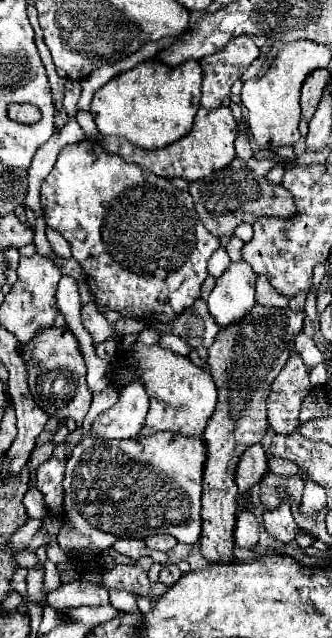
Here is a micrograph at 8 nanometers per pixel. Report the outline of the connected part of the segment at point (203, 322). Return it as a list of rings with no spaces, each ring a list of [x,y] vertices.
[[[199,299],[193,309],[189,309],[189,313],[183,313],[181,317],[177,317],[177,321],[171,321],[169,325],[173,327],[173,333],[185,339],[193,349],[209,349],[219,333],[219,327],[209,313],[205,299]]]

